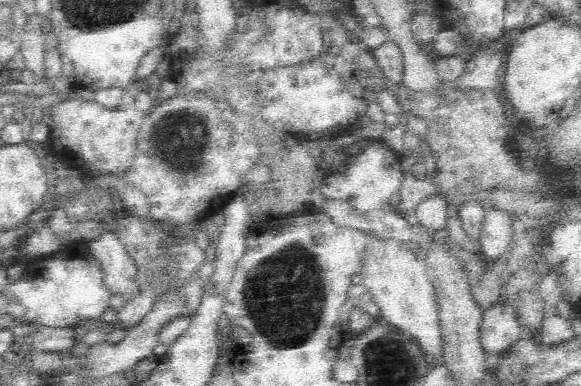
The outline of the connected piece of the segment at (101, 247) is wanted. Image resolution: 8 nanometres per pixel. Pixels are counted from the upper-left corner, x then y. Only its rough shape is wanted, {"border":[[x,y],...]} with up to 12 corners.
{"border":[[115,233],[88,242],[112,295],[126,301],[144,287]]}

